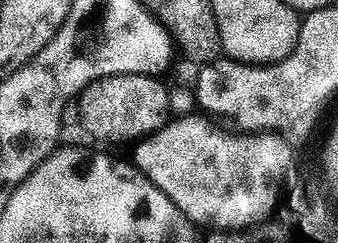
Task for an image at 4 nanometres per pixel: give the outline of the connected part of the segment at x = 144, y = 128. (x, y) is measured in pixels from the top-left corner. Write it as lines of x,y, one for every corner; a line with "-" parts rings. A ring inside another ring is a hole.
115,74
105,78
95,78
80,95
79,125
92,138
100,142
129,142
135,143
141,138
148,137
156,130
161,130
164,123
169,121
170,111
168,108
168,86
160,83
159,77
150,74

